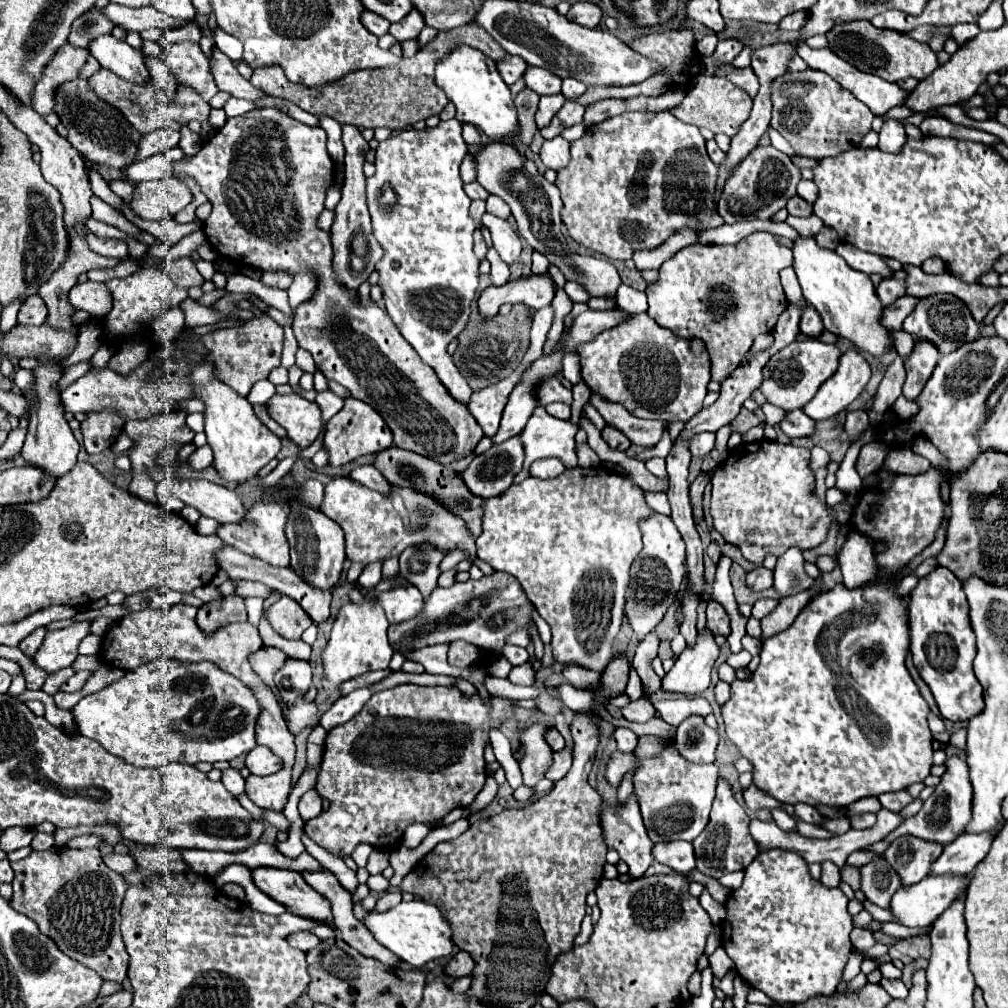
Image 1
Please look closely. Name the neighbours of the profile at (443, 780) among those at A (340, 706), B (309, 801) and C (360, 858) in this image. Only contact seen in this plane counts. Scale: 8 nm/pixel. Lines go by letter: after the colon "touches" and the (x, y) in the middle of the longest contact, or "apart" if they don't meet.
A: touches (353, 716)
B: touches (314, 817)
C: touches (359, 844)

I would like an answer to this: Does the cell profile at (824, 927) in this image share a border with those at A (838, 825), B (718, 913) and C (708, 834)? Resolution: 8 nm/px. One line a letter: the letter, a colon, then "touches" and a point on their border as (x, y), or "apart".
A: apart
B: touches (726, 915)
C: touches (751, 862)

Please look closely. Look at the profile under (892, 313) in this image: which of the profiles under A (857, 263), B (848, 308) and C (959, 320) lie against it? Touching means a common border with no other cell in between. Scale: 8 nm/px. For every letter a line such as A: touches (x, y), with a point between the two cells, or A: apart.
A: apart
B: touches (882, 321)
C: touches (909, 314)

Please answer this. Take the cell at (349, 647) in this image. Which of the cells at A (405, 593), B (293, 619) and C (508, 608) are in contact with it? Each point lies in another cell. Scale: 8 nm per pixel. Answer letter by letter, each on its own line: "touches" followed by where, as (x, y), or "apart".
A: touches (384, 610)
B: apart
C: touches (388, 639)

